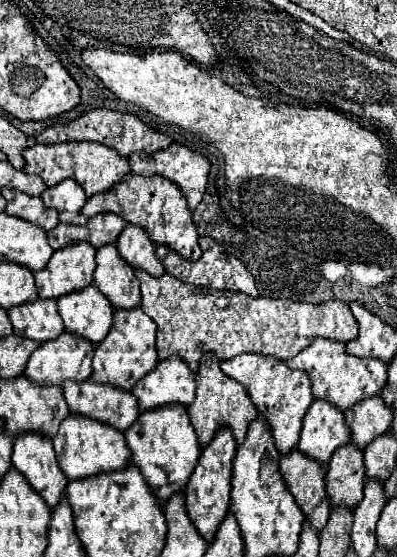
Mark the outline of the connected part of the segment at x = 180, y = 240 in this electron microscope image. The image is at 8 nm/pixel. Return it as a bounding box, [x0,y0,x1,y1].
[82,173,202,261]

